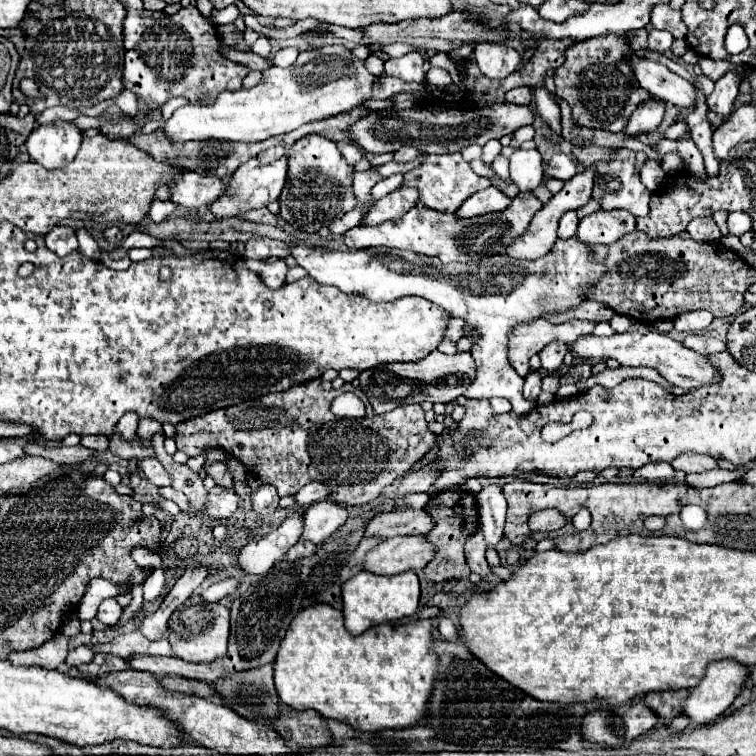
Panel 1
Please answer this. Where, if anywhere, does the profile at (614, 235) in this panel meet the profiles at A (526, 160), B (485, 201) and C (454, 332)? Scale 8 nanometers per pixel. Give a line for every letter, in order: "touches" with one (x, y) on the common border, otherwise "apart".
A: apart
B: apart
C: apart

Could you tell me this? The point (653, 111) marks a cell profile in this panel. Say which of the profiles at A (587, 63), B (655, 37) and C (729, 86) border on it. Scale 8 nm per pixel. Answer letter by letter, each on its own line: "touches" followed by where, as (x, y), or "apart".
A: touches (633, 112)
B: apart
C: apart

